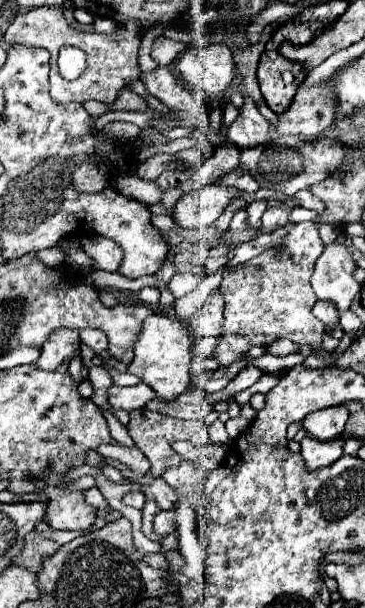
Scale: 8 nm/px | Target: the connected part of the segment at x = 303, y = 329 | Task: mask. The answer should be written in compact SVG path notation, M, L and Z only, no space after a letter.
M297 223L283 245L267 249L251 261L231 267L223 275L221 289L225 291L225 311L223 311L223 333L213 351L213 357L221 365L231 365L239 361L241 353L247 353L253 345L269 345L275 339L291 339L297 345L319 347L325 327L311 313L317 297L311 289L313 263L321 255L323 241L315 223Z

